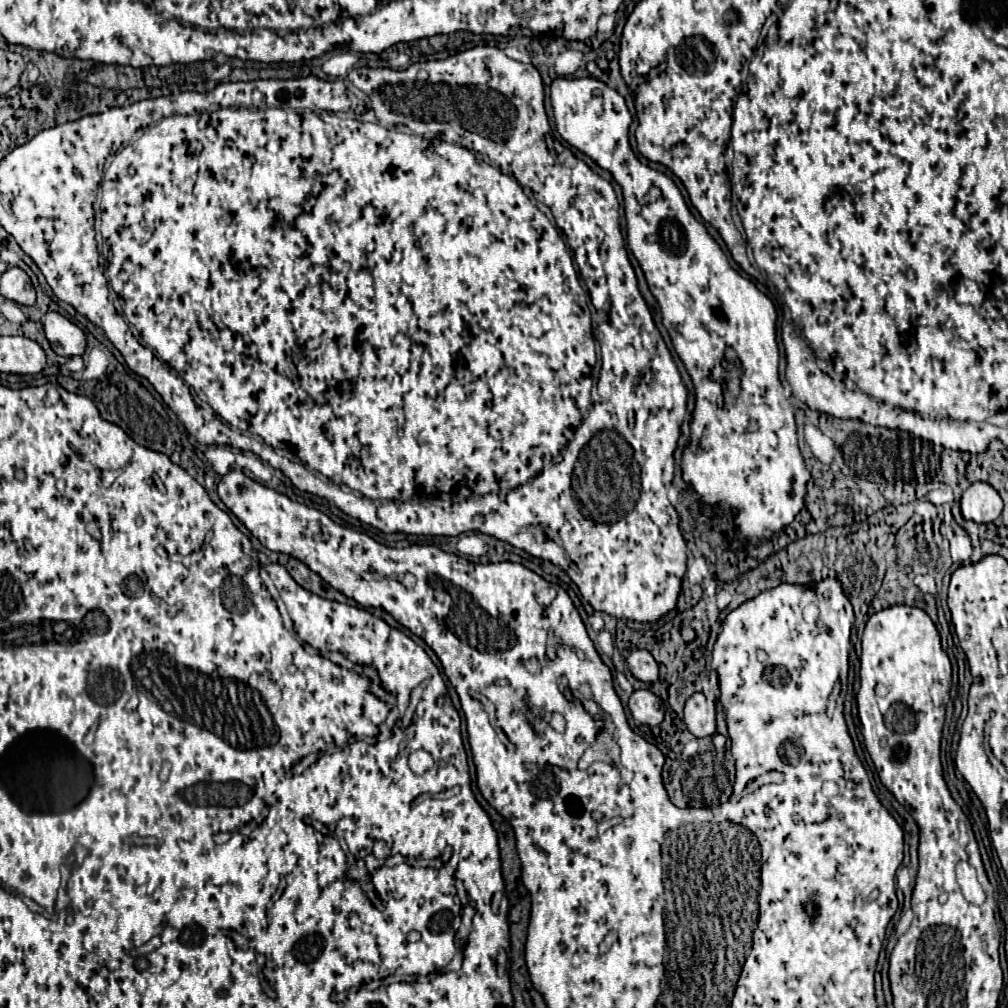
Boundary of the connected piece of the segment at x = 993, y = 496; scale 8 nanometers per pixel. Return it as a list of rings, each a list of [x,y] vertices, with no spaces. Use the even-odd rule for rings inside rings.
[[[986,482],[970,484],[962,494],[962,516],[966,520],[994,522],[1002,512],[1002,498],[1000,494]]]

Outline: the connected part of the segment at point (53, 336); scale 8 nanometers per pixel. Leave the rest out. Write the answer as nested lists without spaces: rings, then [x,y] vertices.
[[[48,312],[44,318],[44,332],[58,356],[82,356],[86,350],[84,332],[58,312]]]

